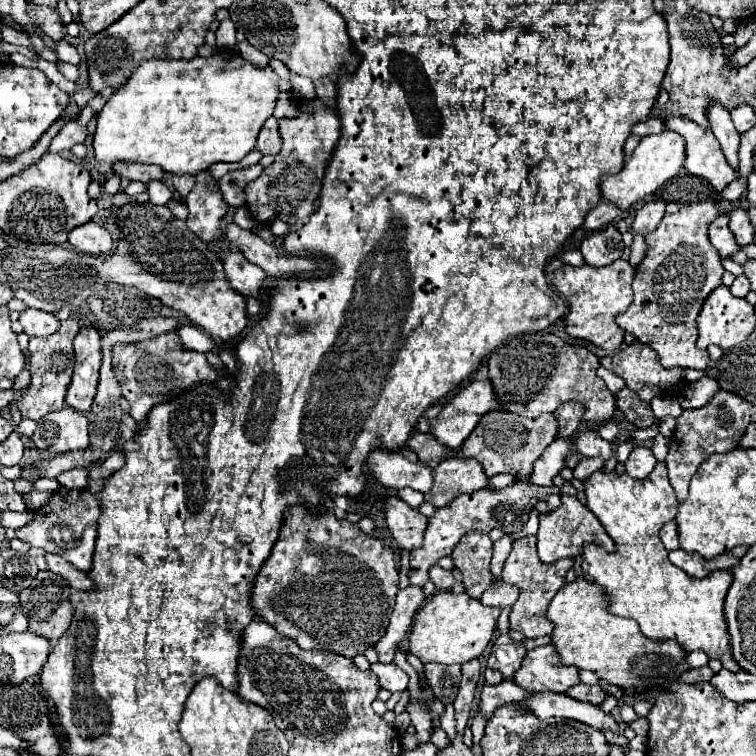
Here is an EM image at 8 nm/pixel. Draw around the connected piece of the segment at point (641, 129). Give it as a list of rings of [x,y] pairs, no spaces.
[[[647,119],[643,123],[637,123],[633,127],[633,133],[639,135],[639,137],[645,137],[645,135],[651,135],[651,133],[661,133],[665,131],[665,119]]]

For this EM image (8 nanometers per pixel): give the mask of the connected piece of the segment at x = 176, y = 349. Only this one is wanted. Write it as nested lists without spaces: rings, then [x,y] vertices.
[[[165,333],[139,343],[115,343],[111,355],[119,389],[123,397],[129,401],[131,417],[137,419],[137,423],[147,419],[147,413],[153,405],[169,401],[171,397],[187,391],[191,385],[199,381],[213,383],[213,379],[217,377],[215,369],[207,363],[205,355],[197,351],[187,351],[179,343],[177,333]]]

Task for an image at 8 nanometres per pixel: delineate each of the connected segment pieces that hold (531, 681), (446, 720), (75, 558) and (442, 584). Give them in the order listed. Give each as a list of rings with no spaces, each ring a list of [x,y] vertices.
[[[543,645],[527,651],[513,681],[527,691],[553,691],[565,693],[579,683],[575,667],[563,667],[553,645]]]
[[[453,704],[445,706],[445,714],[439,720],[439,727],[442,728],[447,736],[452,739],[456,735],[456,720]]]
[[[59,485],[55,491],[51,491],[49,501],[31,513],[33,521],[17,529],[19,539],[27,541],[31,547],[41,547],[47,553],[61,555],[81,571],[91,569],[97,537],[97,517],[101,513],[97,495],[89,493],[87,489],[67,489]]]
[[[435,565],[435,567],[431,567],[429,569],[429,579],[435,583],[435,587],[441,591],[447,591],[447,589],[451,589],[453,587],[453,583],[455,583],[455,579],[453,579],[453,575],[451,575],[451,571],[447,571],[447,569],[441,569],[439,565]]]

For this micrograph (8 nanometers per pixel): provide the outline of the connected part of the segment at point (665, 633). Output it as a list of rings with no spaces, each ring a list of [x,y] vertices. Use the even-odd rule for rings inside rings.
[[[657,463],[653,473],[641,481],[629,475],[595,471],[585,481],[585,493],[587,507],[617,547],[615,553],[607,553],[597,545],[589,545],[583,551],[583,571],[601,585],[609,601],[607,611],[635,619],[641,633],[651,641],[677,641],[685,653],[705,651],[709,659],[719,659],[725,669],[739,671],[741,667],[731,655],[727,621],[723,619],[723,599],[733,581],[731,571],[713,571],[697,581],[667,559],[667,549],[659,539],[661,525],[673,519],[679,509],[665,463]]]

